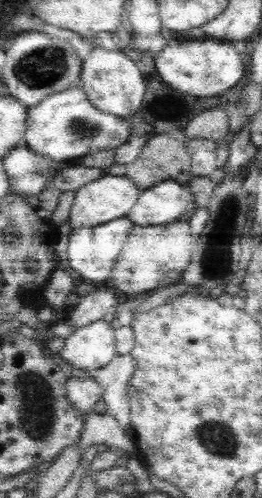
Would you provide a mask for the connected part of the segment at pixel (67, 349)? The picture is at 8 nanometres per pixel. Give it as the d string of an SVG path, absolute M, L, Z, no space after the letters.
M103 319L76 328L67 339L65 347L57 353L64 361L82 371L100 369L116 356L114 329Z

